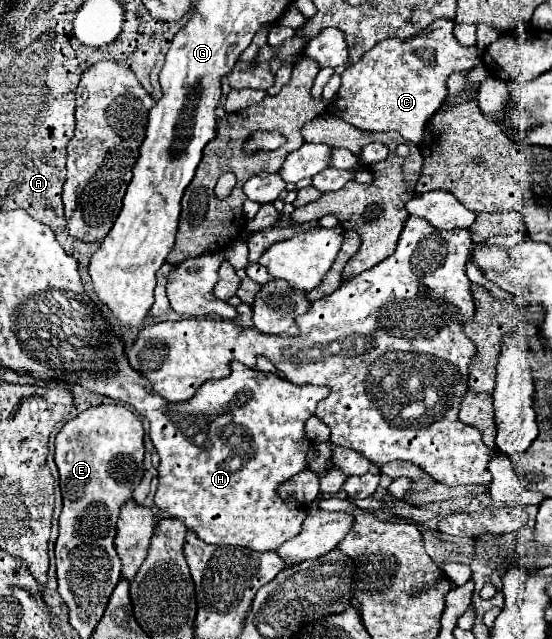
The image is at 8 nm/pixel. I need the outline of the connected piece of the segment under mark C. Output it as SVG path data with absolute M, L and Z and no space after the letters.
M437 18L421 34L407 39L388 38L373 46L363 58L341 74L341 90L333 102L333 114L359 130L395 130L405 140L421 142L425 122L445 102L445 80L453 70L475 68L479 50L463 48L453 36L453 20Z

